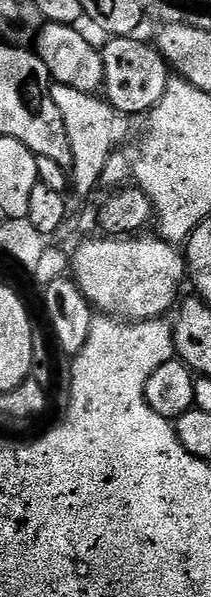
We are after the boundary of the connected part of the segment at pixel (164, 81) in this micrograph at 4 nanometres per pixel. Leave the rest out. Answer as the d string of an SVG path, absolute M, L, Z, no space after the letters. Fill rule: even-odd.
M134 35L110 37L107 45L103 44L100 49L104 63L104 97L110 107L122 115L149 114L150 110L155 109L160 103L172 80L172 70L166 64L166 58L153 44L145 45L144 42L137 41L138 39Z

